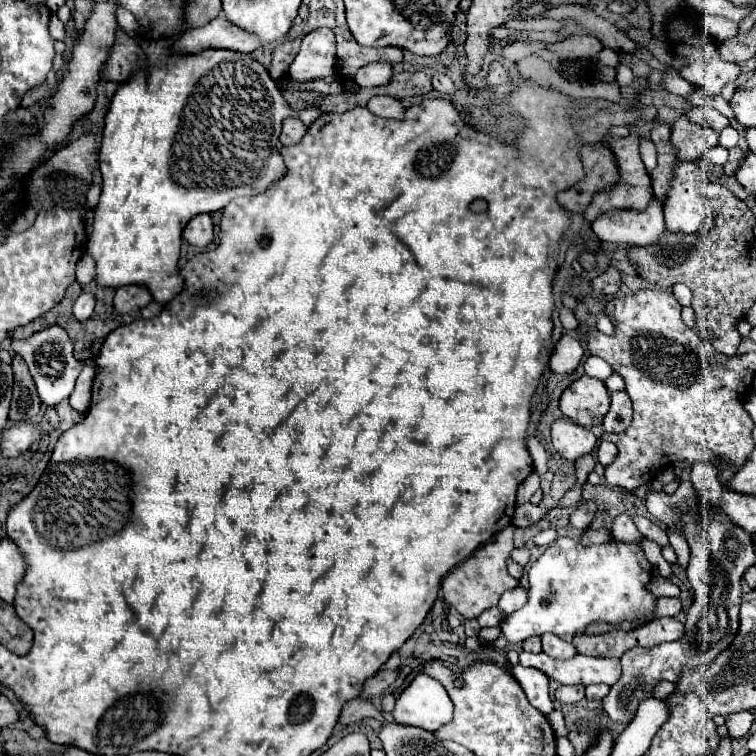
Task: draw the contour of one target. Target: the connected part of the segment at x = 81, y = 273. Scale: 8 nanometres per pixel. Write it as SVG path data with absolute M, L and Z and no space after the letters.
M86 253L86 255L78 261L76 281L78 281L80 285L86 285L86 283L90 283L94 277L96 277L96 263L94 263L94 259Z

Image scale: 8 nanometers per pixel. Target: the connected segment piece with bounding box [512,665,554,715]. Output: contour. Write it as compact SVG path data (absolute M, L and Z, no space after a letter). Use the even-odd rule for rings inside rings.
M516 665L512 667L514 679L520 683L520 687L524 689L528 701L542 713L542 715L550 715L554 711L550 695L548 695L548 677L544 673L538 673L538 669L530 669L530 667L522 667Z

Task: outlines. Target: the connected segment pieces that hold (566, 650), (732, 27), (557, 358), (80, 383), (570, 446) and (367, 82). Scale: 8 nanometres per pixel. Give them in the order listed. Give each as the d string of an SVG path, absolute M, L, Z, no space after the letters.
M544 633L542 635L542 651L550 657L558 657L558 659L570 659L576 655L576 649L570 641L560 639L558 635L552 633Z
M704 15L699 21L700 27L708 31L710 37L721 43L738 33L739 25L737 22L726 19L726 17L716 17L716 15Z
M562 335L550 357L550 369L554 373L572 373L582 361L582 355L584 355L582 345L574 337Z
M86 365L76 381L76 387L70 395L70 405L72 409L80 411L80 413L86 413L88 405L90 405L90 389L92 389L92 379L94 379L94 373L96 373L96 367L94 365Z
M556 419L552 423L552 445L564 459L576 461L594 449L596 437L590 429L576 425L570 419Z
M370 63L358 69L354 81L358 87L380 87L392 79L392 65L390 63Z

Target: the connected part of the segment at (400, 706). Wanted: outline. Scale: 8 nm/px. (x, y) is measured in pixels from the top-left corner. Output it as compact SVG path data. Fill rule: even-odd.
M418 673L398 697L392 715L400 723L436 731L452 721L452 711L452 701L442 683L426 673Z

